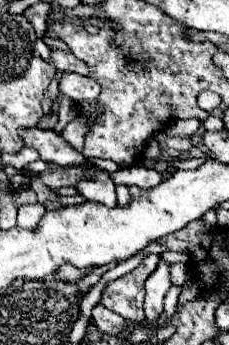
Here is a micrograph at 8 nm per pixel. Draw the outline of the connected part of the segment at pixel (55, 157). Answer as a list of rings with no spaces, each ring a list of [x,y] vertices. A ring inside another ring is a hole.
[[[26,128],[24,132],[20,132],[24,146],[38,150],[40,160],[44,162],[54,162],[60,166],[74,166],[74,164],[88,164],[88,160],[72,150],[72,146],[68,146],[64,142],[64,138],[52,130],[42,130],[42,128]]]

